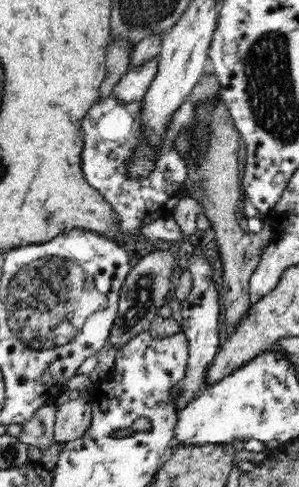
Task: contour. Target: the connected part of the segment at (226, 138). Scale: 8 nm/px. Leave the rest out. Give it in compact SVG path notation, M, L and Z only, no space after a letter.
M221 98L214 101L198 101L194 105L194 122L190 121L188 125L174 137L172 141L174 150L182 156L184 162L186 162L186 179L184 179L183 191L186 196L194 198L200 202L200 211L204 212L204 215L210 220L211 229L215 232L215 239L220 249L220 255L222 256L222 305L224 305L224 317L231 328L234 325L244 319L248 307L252 304L249 301L249 283L251 275L258 267L264 248L267 247L267 243L270 239L270 233L268 230L264 230L258 234L246 235L242 231L242 227L238 223L236 214L238 213L238 201L244 195L242 191L242 183L240 182L240 163L238 162L238 156L240 151L244 149L241 141L241 136L236 126L233 124L230 112L226 107L226 104Z

